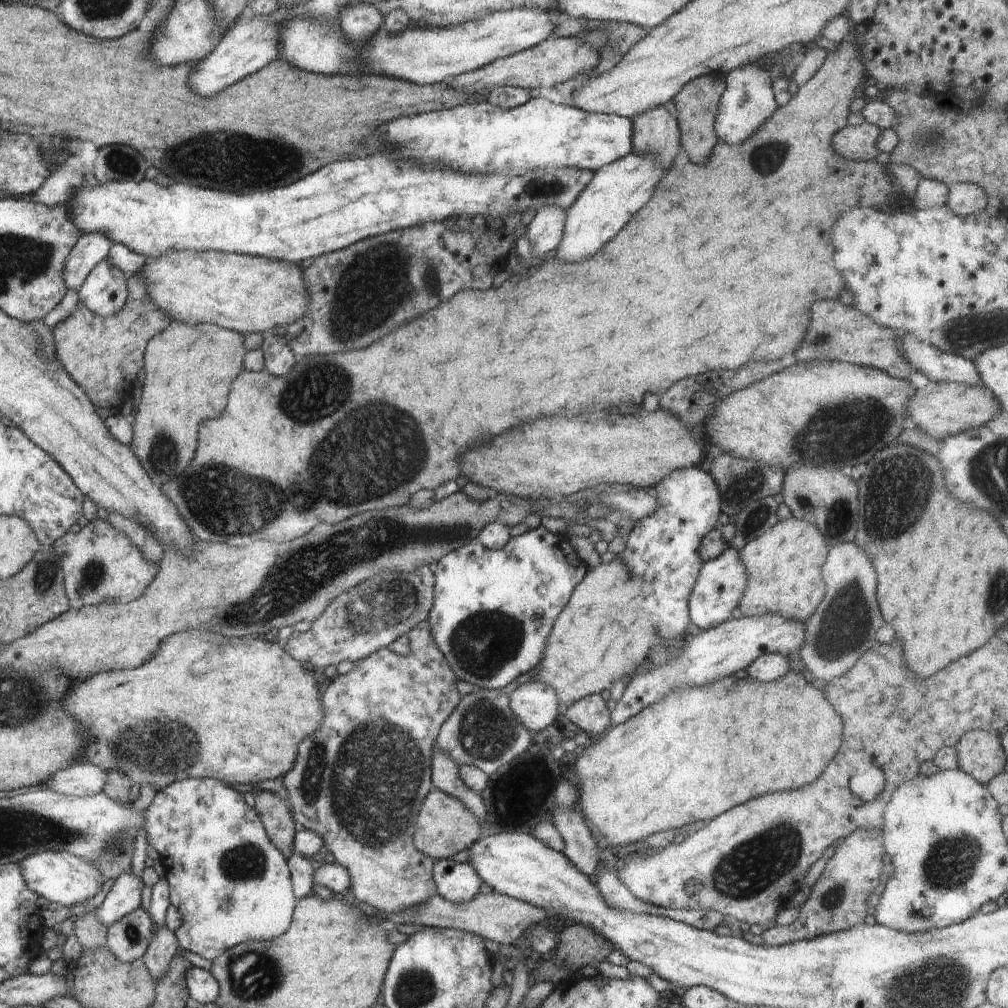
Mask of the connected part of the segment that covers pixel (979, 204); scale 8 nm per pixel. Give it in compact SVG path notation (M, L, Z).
M955 183L949 187L947 205L955 216L972 217L985 210L987 194L977 185L970 183Z

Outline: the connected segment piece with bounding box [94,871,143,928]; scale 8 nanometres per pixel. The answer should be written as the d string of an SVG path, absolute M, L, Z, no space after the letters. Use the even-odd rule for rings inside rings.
M130 871L115 881L104 902L94 911L100 922L108 928L141 906L142 880Z

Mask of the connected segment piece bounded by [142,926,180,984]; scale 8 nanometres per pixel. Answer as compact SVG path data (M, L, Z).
M166 926L154 934L153 942L146 950L142 962L144 962L146 971L155 984L163 980L170 962L179 948L174 932L171 932Z

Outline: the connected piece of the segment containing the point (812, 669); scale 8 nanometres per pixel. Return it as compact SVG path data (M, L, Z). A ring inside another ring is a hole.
M854 541L830 548L821 574L825 594L813 616L803 624L803 642L796 656L806 667L808 678L818 685L851 670L858 658L872 648L876 632L884 624L876 602L876 570Z

